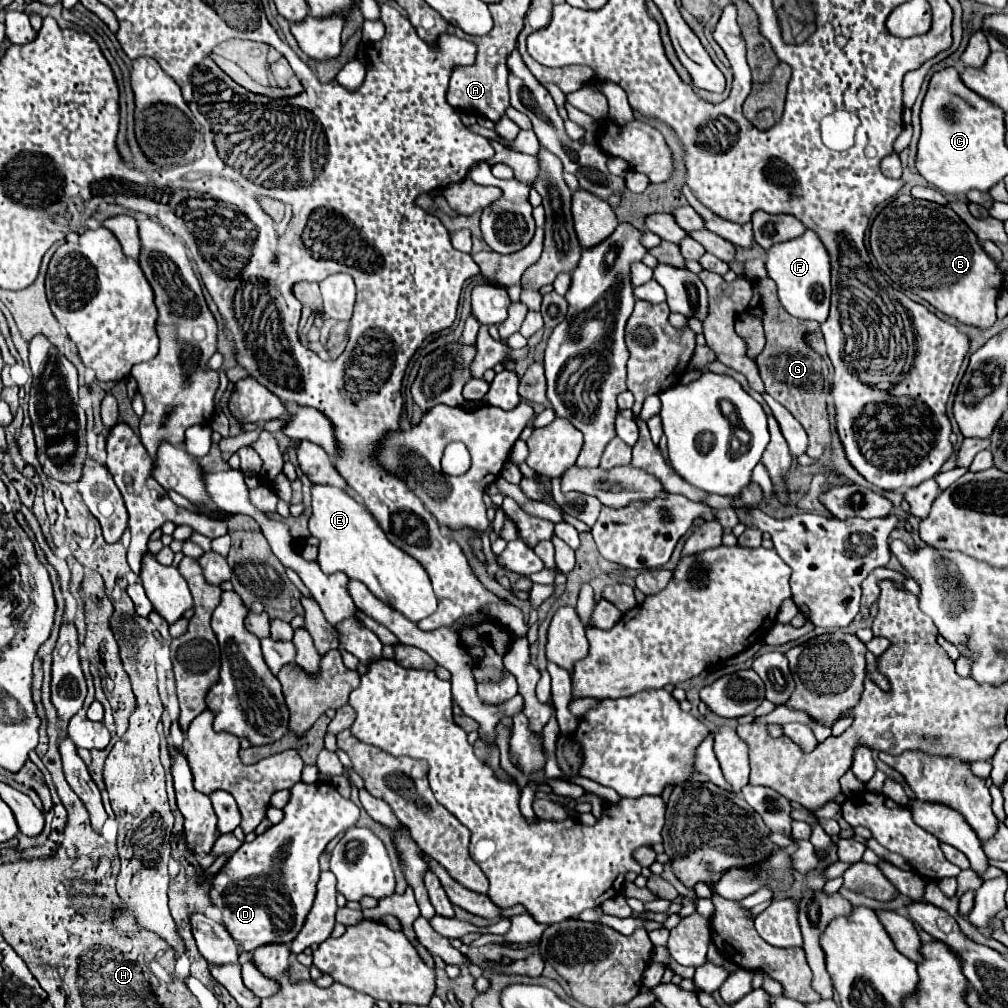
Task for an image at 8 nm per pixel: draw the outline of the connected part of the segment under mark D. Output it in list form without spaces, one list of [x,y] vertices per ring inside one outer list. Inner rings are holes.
[[[301,781],[295,783],[291,787],[291,799],[283,807],[283,811],[285,817],[279,825],[271,825],[263,835],[257,835],[257,839],[249,843],[249,851],[245,851],[243,847],[243,855],[247,857],[247,861],[243,857],[243,867],[231,867],[231,861],[227,861],[227,867],[223,867],[211,883],[211,889],[219,893],[217,897],[211,897],[211,903],[221,909],[221,923],[247,953],[255,951],[255,947],[261,947],[263,943],[287,945],[297,937],[315,899],[315,885],[319,879],[319,855],[325,851],[333,837],[353,827],[359,819],[359,807],[351,799],[341,797],[333,785],[321,781],[313,785]]]

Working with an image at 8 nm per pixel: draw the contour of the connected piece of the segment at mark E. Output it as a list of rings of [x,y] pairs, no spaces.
[[[313,485],[311,507],[313,515],[309,519],[309,531],[321,541],[317,563],[323,573],[341,571],[349,579],[365,583],[375,597],[389,603],[413,623],[435,613],[437,599],[431,589],[427,571],[417,559],[403,553],[385,537],[383,529],[375,523],[373,515],[363,503],[353,499],[343,489]]]

